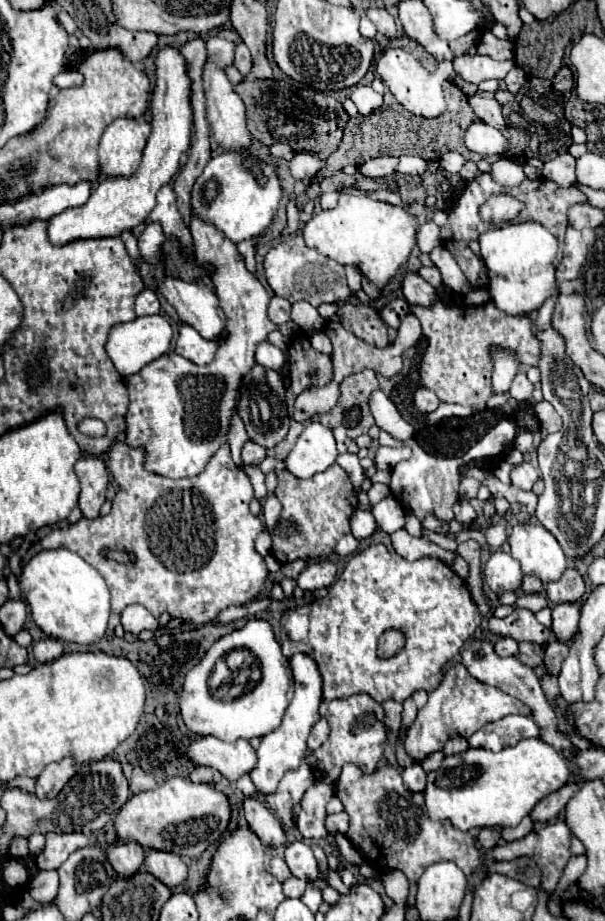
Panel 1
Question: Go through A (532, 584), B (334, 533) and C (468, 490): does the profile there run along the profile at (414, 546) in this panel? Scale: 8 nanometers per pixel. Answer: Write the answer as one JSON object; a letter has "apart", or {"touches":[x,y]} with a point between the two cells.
{"A":"apart","B":"apart","C":"apart"}

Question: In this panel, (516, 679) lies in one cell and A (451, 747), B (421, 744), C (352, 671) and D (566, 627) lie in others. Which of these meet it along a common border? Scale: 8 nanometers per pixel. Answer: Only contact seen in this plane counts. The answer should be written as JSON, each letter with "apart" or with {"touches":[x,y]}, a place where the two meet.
{"A":"apart","B":{"touches":[496,686]},"C":{"touches":[464,645]},"D":"apart"}

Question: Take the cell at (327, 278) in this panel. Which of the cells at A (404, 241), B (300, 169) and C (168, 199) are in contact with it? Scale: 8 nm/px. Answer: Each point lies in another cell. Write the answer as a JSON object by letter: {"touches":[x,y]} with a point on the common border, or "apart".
{"A":{"touches":[319,252]},"B":"apart","C":"apart"}

